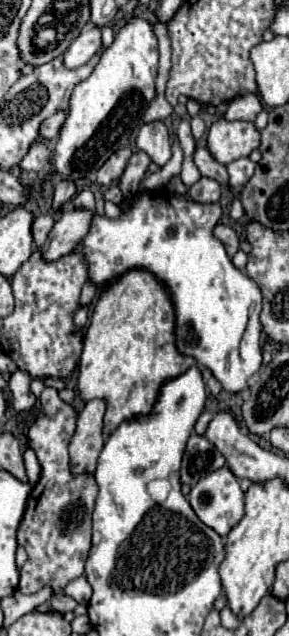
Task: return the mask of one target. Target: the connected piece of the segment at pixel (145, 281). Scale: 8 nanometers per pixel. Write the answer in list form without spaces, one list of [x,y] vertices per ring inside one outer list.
[[[132,269],[114,281],[108,289],[104,289],[94,305],[90,325],[84,337],[84,349],[78,363],[78,391],[82,401],[104,399],[106,415],[104,415],[104,437],[108,437],[122,421],[130,421],[134,417],[146,417],[152,413],[152,407],[158,399],[160,387],[184,371],[188,371],[196,361],[192,357],[184,357],[174,347],[174,307],[168,299],[164,285],[154,279],[148,271]]]

